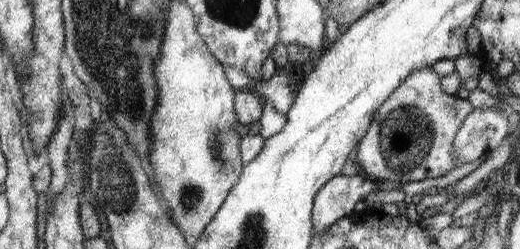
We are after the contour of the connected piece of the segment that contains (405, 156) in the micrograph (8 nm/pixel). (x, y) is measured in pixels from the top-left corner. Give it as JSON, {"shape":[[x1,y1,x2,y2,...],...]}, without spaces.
{"shape":[[432,67,416,70,375,113,368,133,358,143,357,163,362,175,400,184,447,175,455,168,454,142,471,111,474,108,469,101,443,92]]}

